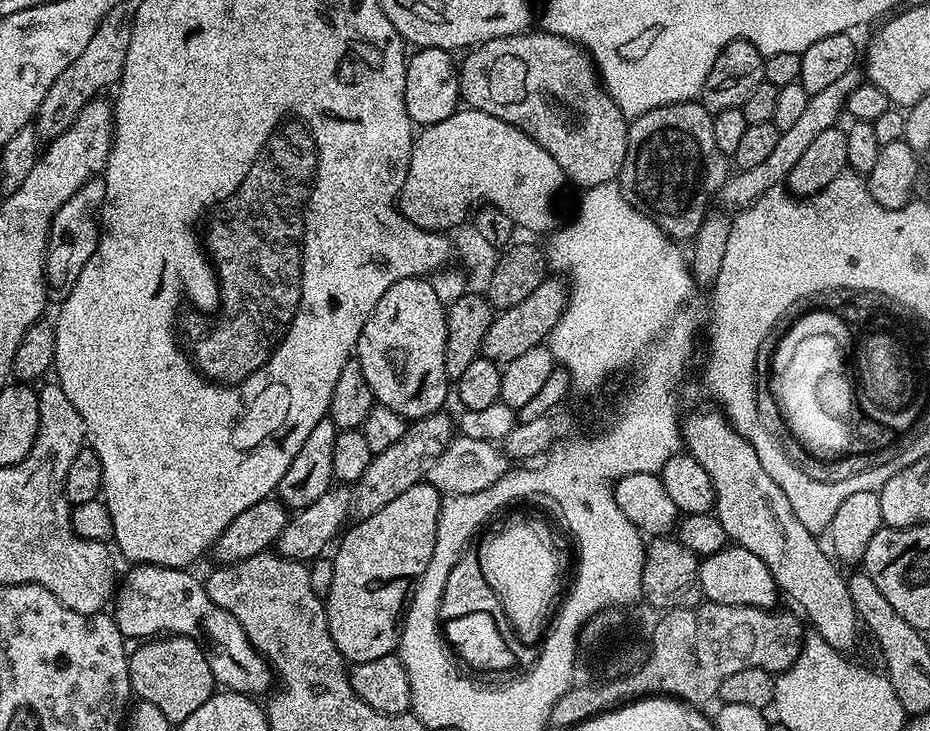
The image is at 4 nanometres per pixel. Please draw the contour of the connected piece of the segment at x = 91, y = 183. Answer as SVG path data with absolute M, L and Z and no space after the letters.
M93 178L87 180L87 182L60 207L58 214L52 219L52 233L48 236L48 261L44 264L44 270L47 283L51 285L53 289L71 289L72 284L78 282L78 274L82 274L82 266L86 266L86 262L90 262L90 258L96 249L96 243L100 241L102 228L98 223L98 209L103 203L104 181L100 178Z

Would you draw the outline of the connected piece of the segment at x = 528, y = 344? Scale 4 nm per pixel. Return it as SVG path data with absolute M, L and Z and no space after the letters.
M544 279L538 290L534 290L534 294L529 294L523 302L518 302L518 306L510 306L493 315L490 330L486 332L480 347L483 359L493 360L495 364L503 366L526 354L526 350L539 348L547 341L568 304L568 288L562 280L558 280L561 279Z

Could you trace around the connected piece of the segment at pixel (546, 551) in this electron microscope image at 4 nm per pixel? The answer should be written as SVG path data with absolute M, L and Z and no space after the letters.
M516 520L497 532L492 532L478 547L482 575L490 582L490 590L500 600L503 619L508 619L511 635L517 636L523 644L536 646L543 641L561 603L566 584L560 581L560 571L564 568L564 552L552 533L552 528L544 520Z

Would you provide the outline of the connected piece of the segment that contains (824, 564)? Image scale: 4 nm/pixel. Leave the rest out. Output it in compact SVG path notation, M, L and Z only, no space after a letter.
M715 411L685 415L682 444L687 455L693 456L698 466L710 474L710 482L714 482L714 515L722 522L722 530L726 530L733 545L750 550L750 554L766 562L766 570L770 570L777 589L801 608L799 611L806 620L808 615L811 631L822 634L822 638L840 652L851 653L862 625L850 598L845 573L835 568L833 557L820 549L816 541L819 539L798 522L794 510L790 510L790 502L786 502L786 494L782 494L774 478L762 470L754 446L736 432L723 411Z

